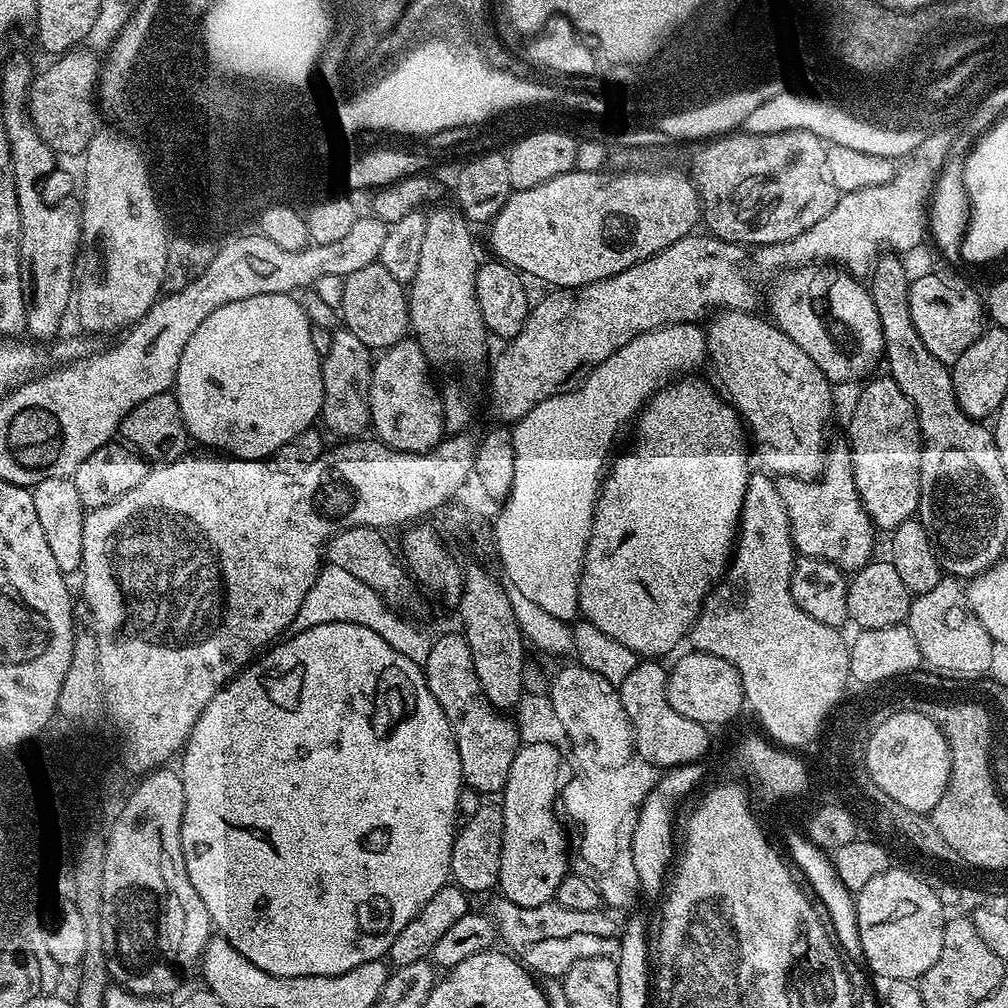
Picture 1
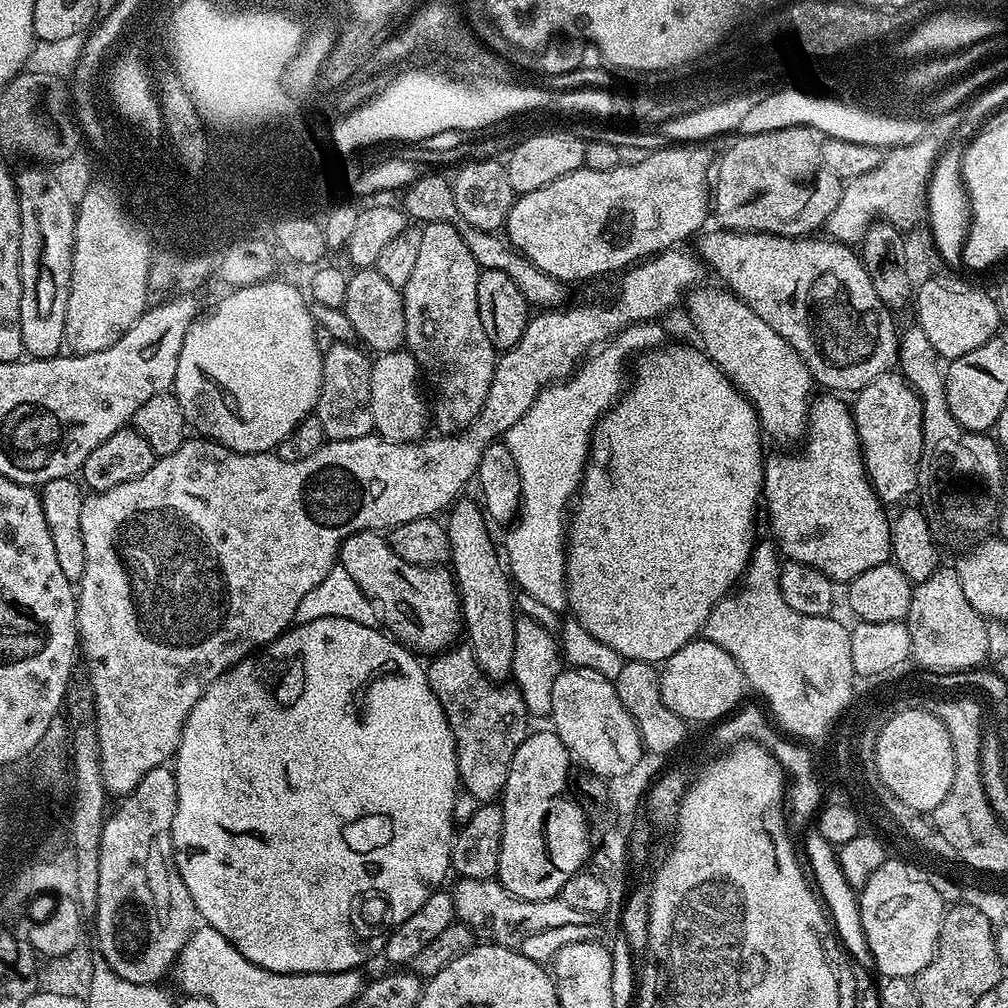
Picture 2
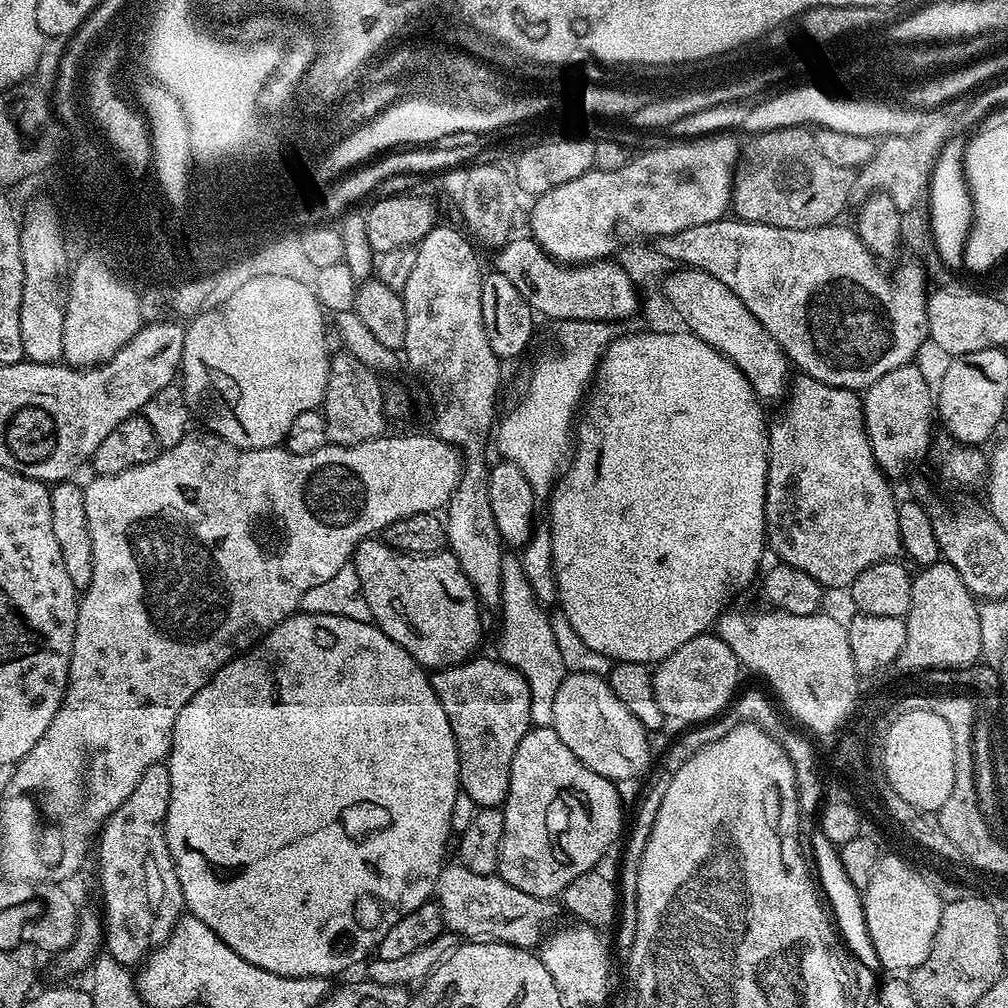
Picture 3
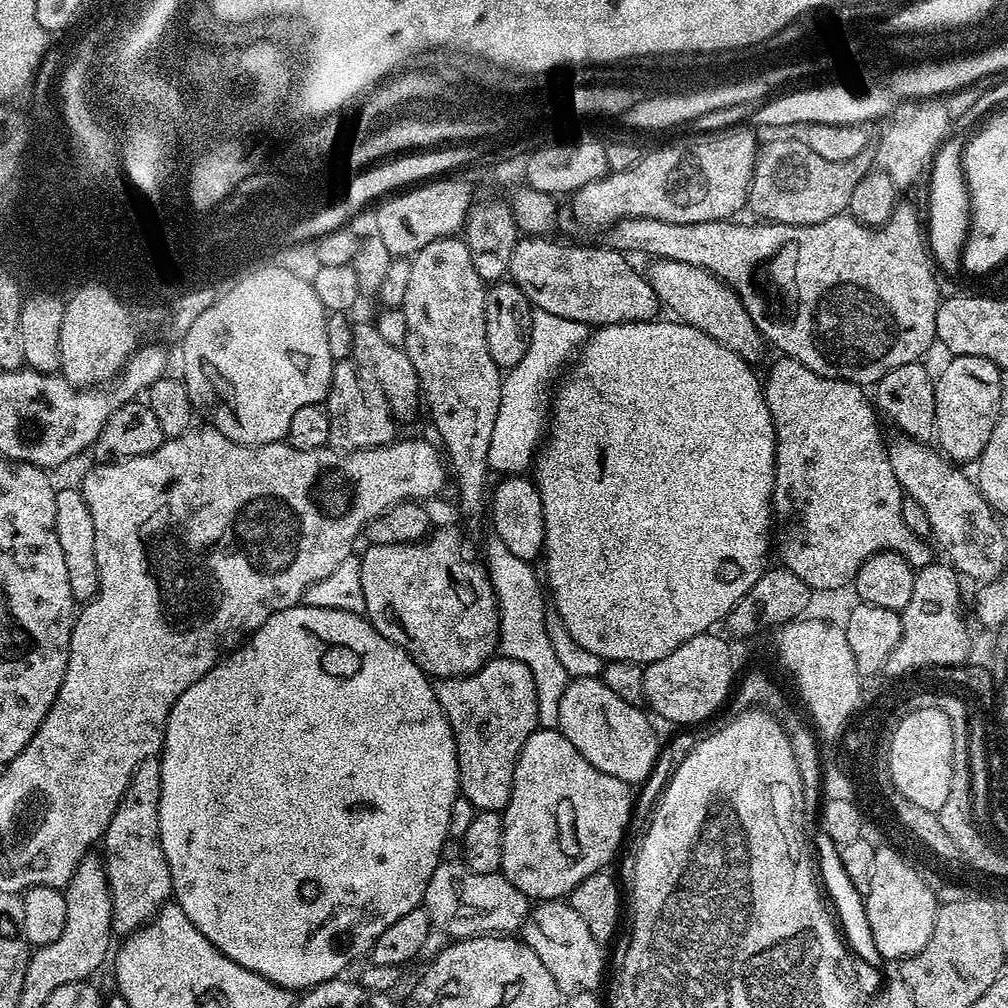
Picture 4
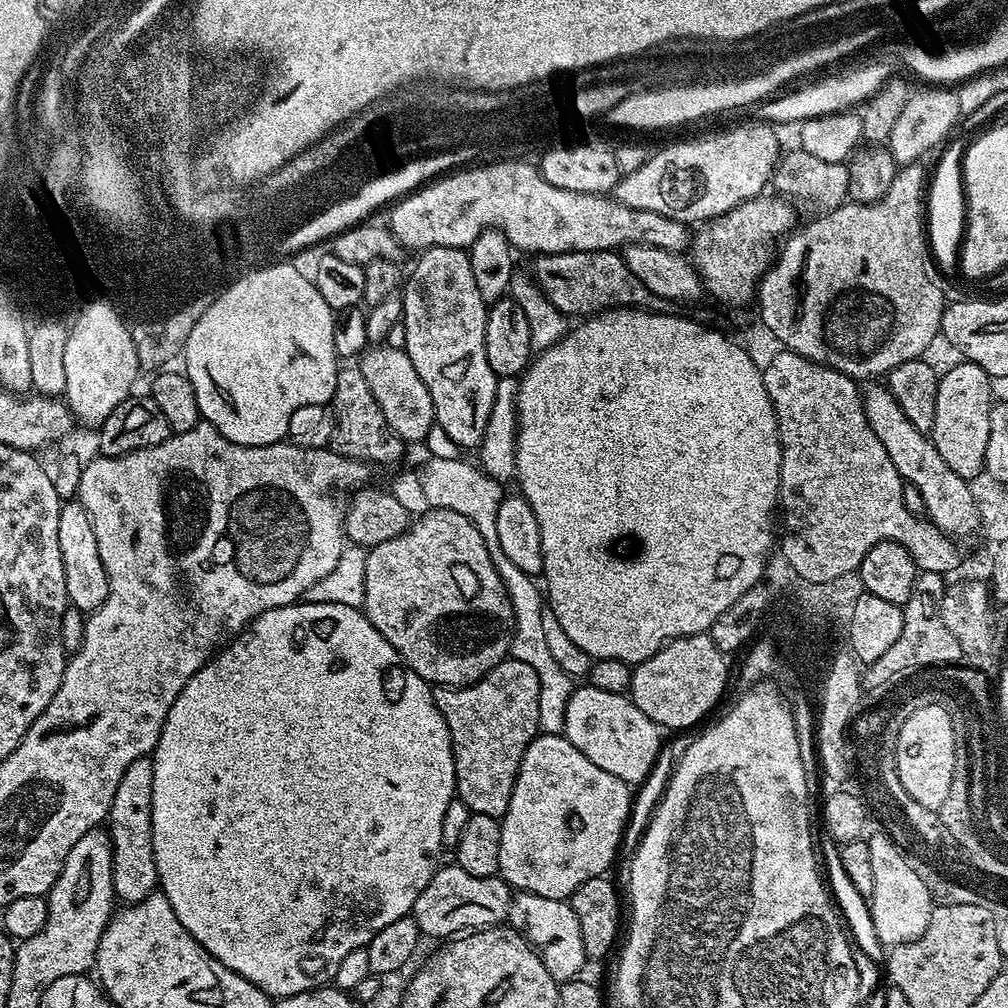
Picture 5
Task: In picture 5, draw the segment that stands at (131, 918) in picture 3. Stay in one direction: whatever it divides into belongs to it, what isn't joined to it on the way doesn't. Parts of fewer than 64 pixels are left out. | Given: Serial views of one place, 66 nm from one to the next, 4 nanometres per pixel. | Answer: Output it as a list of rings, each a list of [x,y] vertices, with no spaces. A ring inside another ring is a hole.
[[[151,755],[138,758],[126,766],[126,774],[122,774],[122,782],[118,782],[118,790],[114,793],[114,802],[108,811],[106,831],[112,838],[112,881],[117,897],[125,905],[137,904],[157,891],[156,863],[154,862],[154,846],[152,845],[152,799],[154,798],[154,766]]]

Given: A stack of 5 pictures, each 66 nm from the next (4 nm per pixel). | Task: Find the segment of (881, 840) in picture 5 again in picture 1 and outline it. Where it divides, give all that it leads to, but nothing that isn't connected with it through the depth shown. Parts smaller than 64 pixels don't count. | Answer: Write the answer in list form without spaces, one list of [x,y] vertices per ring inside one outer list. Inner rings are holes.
[[[890,866],[882,874],[878,874],[878,878],[870,878],[868,886],[862,891],[855,893],[854,899],[856,902],[858,934],[861,938],[862,954],[864,955],[863,963],[866,965],[866,968],[868,966],[870,971],[884,976],[883,979],[885,981],[910,980],[916,982],[919,981],[922,974],[926,974],[926,970],[930,970],[930,966],[934,966],[934,962],[938,962],[938,954],[942,954],[942,938],[944,937],[944,925],[946,923],[944,909],[946,909],[946,904],[939,900],[939,895],[917,873],[910,872],[903,866]]]

